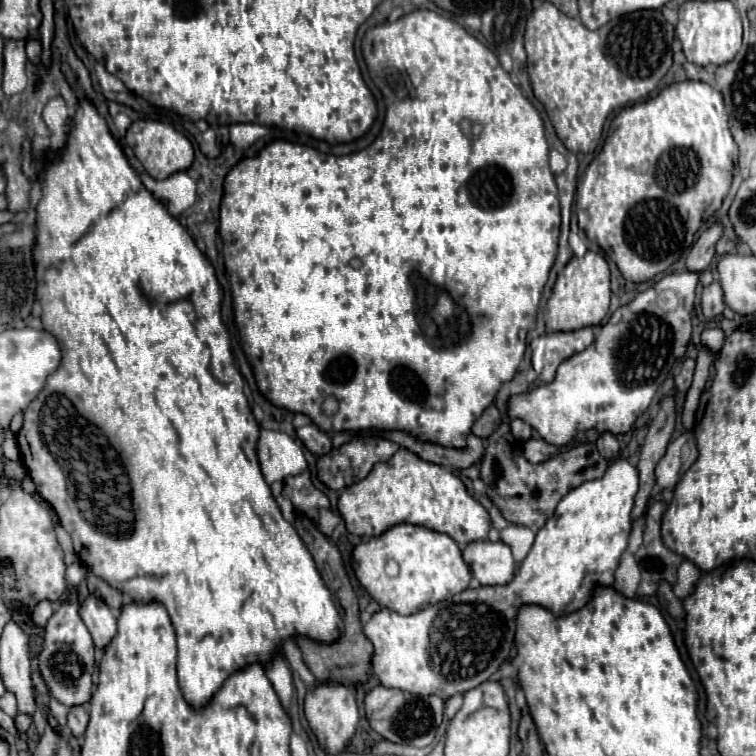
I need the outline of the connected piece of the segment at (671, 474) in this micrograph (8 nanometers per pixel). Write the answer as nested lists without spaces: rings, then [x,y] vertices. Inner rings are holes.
[[[684,431],[680,437],[676,437],[668,449],[666,455],[660,459],[656,467],[656,483],[662,489],[674,489],[682,473],[696,461],[696,441],[692,431]]]

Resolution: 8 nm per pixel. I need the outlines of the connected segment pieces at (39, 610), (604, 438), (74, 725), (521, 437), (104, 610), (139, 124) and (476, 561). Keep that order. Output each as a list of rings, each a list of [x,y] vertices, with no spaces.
[[[50,601],[38,603],[36,609],[34,609],[34,613],[32,613],[32,625],[44,629],[46,623],[48,623],[48,619],[50,619],[50,615],[52,615],[52,603]]]
[[[602,433],[596,441],[596,447],[598,447],[600,455],[606,459],[612,459],[618,455],[618,439],[612,433]]]
[[[84,705],[82,707],[70,707],[68,725],[70,725],[70,731],[72,731],[74,737],[84,735],[84,731],[88,727],[88,721],[90,721],[90,717],[88,717],[88,711],[86,711]]]
[[[512,419],[512,421],[510,421],[510,429],[512,429],[512,435],[514,435],[518,441],[528,441],[528,439],[532,437],[530,425],[526,425],[526,423],[520,421],[520,419]]]
[[[90,595],[82,601],[82,619],[94,639],[94,645],[104,651],[118,631],[116,613],[104,601]]]
[[[134,121],[130,125],[124,141],[126,141],[126,145],[134,145],[132,151],[134,151],[136,159],[142,163],[144,171],[154,179],[166,179],[172,173],[186,171],[194,159],[190,141],[182,133],[178,133],[172,125],[166,125],[160,121]]]
[[[472,541],[462,553],[480,585],[502,585],[514,577],[516,561],[512,549],[502,541]]]

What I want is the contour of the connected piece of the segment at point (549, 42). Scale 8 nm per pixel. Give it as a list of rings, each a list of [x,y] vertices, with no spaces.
[[[542,3],[532,11],[524,33],[530,83],[536,99],[546,105],[546,113],[556,129],[556,135],[568,151],[594,153],[600,143],[606,117],[618,107],[626,107],[628,103],[648,97],[658,87],[660,79],[672,67],[672,41],[674,25],[664,19],[660,9],[628,13],[622,19],[614,19],[596,31],[586,29],[580,19],[564,15],[552,3]]]

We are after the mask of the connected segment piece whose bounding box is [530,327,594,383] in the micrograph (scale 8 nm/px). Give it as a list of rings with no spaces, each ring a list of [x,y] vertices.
[[[590,327],[570,331],[570,333],[548,333],[530,343],[532,365],[542,381],[552,381],[558,365],[590,347],[594,341],[594,331]]]

